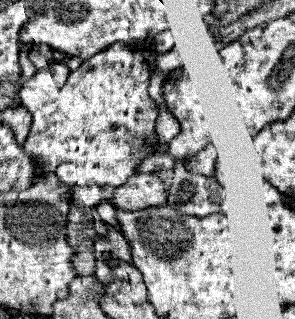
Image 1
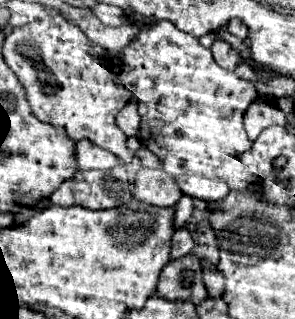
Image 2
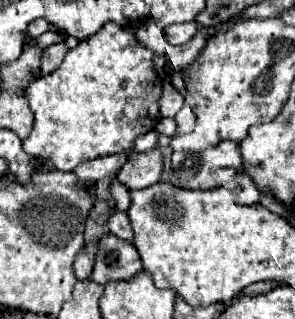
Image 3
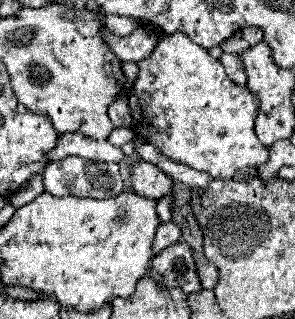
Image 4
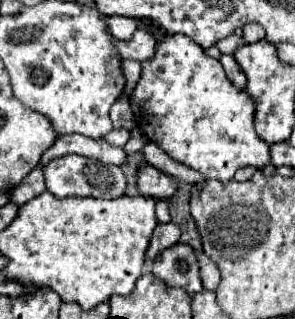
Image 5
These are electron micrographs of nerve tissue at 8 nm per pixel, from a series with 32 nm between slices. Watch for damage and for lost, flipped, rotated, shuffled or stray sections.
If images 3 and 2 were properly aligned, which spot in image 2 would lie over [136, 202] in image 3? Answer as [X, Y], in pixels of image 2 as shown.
[164, 221]

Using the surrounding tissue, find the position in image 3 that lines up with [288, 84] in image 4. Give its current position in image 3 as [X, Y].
[0, 75]

